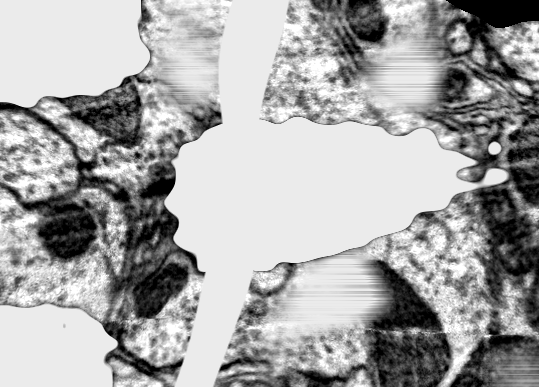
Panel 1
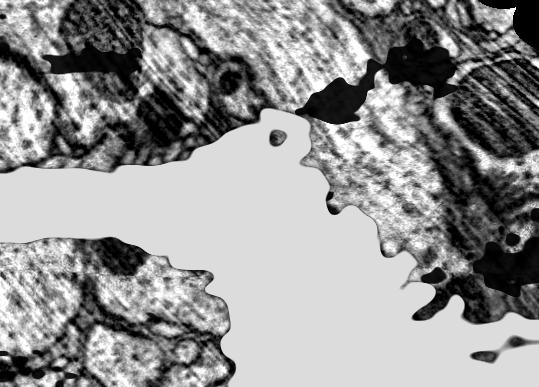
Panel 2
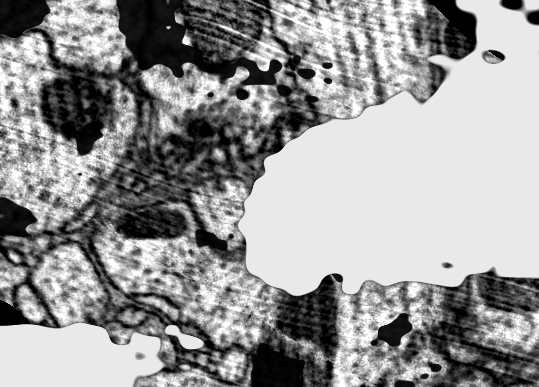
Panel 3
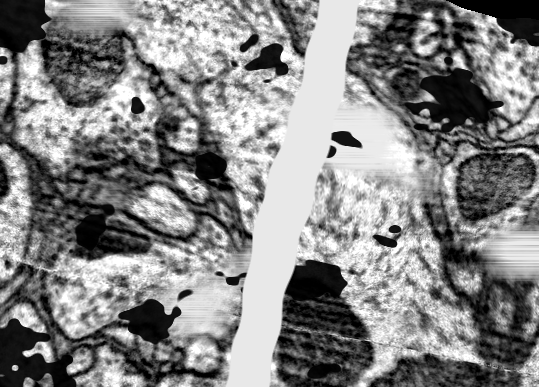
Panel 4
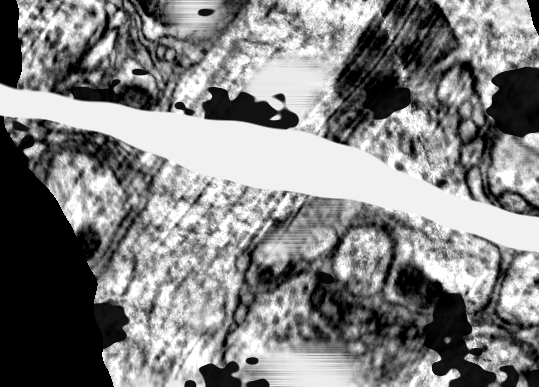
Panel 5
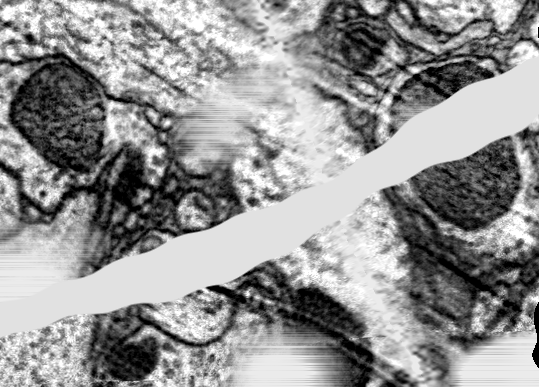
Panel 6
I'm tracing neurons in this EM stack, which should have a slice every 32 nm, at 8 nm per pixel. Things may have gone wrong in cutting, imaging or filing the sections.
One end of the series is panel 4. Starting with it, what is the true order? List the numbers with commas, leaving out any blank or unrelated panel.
4, 5, 3, 1, 2, 6

